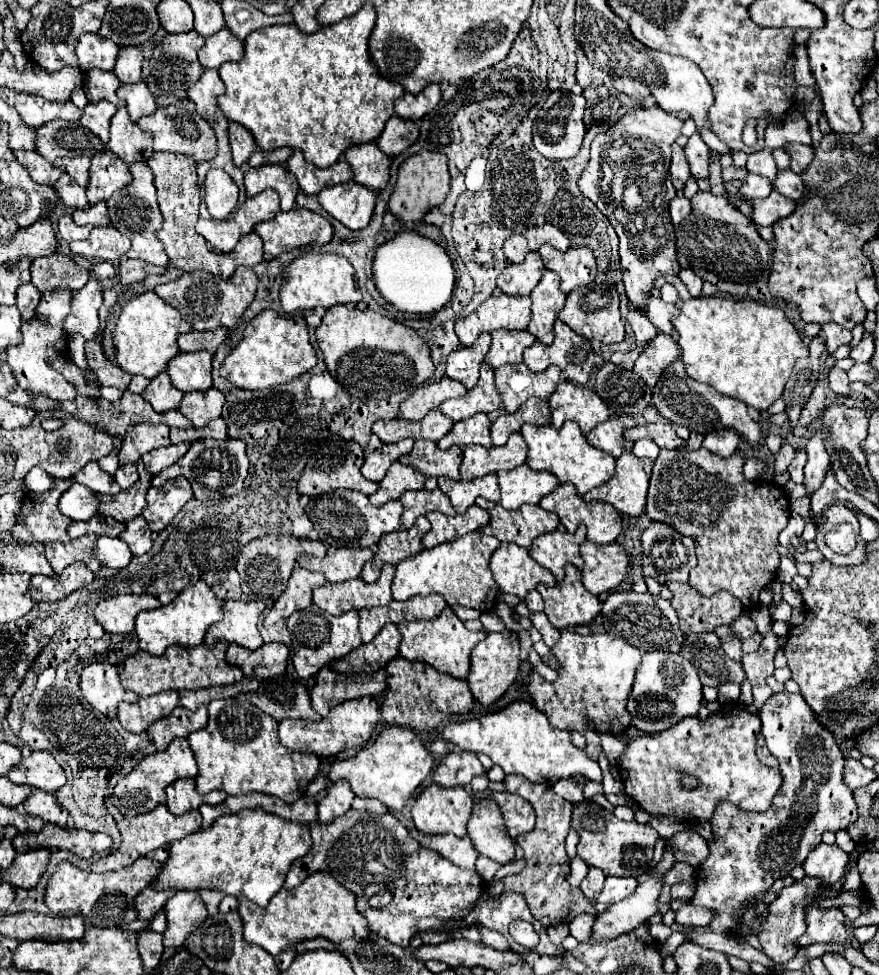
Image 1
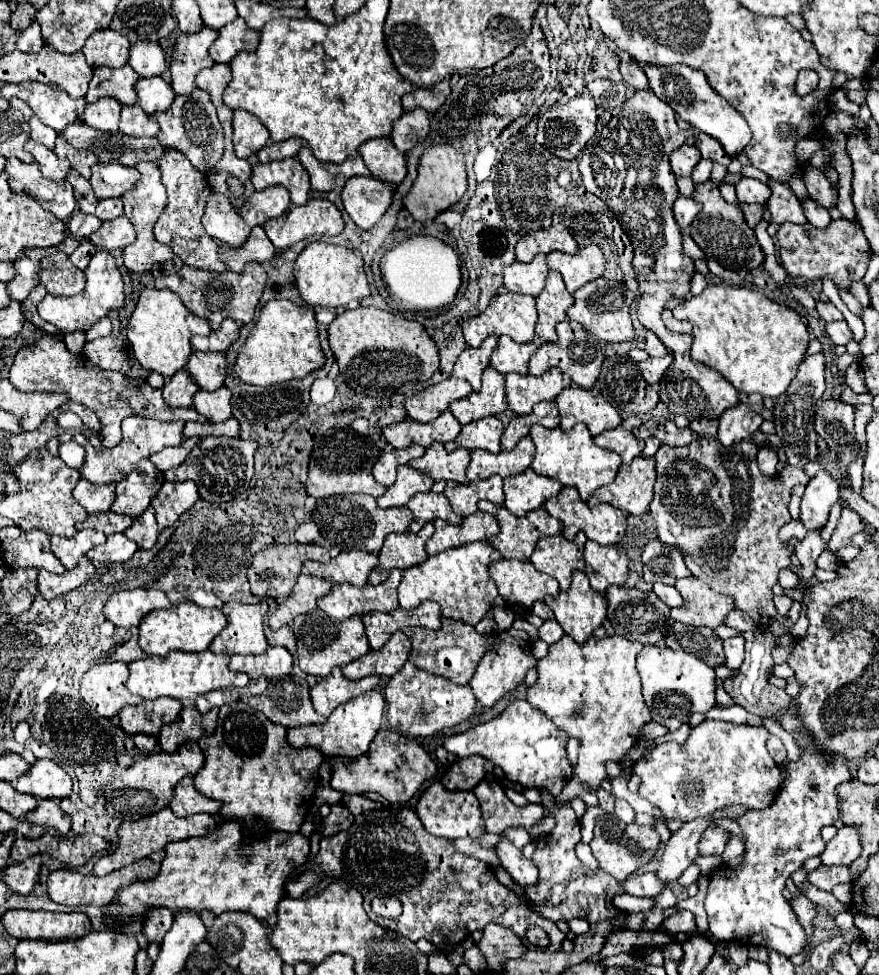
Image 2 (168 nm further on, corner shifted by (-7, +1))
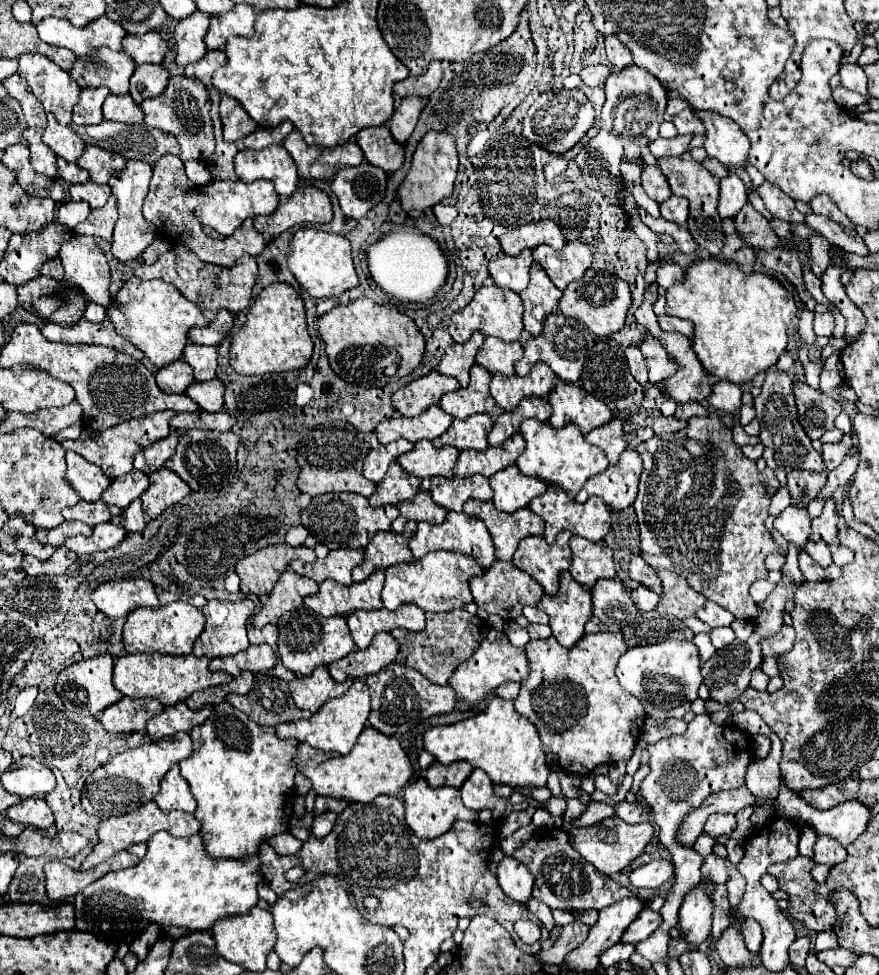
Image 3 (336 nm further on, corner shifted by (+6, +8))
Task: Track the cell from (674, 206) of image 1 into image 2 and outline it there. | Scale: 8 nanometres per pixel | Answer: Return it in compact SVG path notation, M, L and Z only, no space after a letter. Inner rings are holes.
M683 195L677 197L677 201L673 205L673 217L683 231L689 229L691 221L697 217L697 213L699 213L699 203L695 203L695 199L683 197Z

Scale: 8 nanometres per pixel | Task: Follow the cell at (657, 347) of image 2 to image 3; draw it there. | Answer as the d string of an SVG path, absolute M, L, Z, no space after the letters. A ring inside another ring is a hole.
M650 334L642 336L642 342L640 342L638 348L640 348L640 352L646 358L648 374L650 374L650 382L652 384L670 378L676 372L676 364L670 360L670 356L662 348L662 344L656 338L652 338Z

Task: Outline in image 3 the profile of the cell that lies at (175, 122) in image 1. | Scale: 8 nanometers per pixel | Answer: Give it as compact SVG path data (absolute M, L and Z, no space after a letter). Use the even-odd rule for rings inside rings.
M184 74L172 76L168 80L166 90L162 96L144 100L140 104L144 112L144 122L150 128L158 128L166 134L172 134L180 144L180 158L186 160L206 160L214 152L214 134L212 134L212 122L210 122L210 96L204 88L204 84L196 78L188 78Z

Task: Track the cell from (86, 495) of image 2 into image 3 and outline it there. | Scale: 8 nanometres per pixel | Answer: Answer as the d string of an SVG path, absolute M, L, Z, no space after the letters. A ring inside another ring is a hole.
M66 452L66 464L66 480L78 492L78 496L86 502L98 502L102 492L108 488L110 478L104 476L96 464L84 460L76 452Z

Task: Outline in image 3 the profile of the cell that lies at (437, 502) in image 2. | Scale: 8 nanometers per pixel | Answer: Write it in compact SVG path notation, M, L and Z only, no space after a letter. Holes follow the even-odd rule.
M420 490L412 500L400 502L398 508L400 508L400 520L396 520L394 526L398 524L404 526L408 520L414 520L414 522L426 520L432 524L440 524L446 520L446 514L448 514L448 510L434 504L430 492L424 492L424 490Z

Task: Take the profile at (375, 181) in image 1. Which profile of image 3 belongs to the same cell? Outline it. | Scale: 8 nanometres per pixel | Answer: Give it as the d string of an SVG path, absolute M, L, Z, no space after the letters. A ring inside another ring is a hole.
M388 126L364 128L356 134L356 144L362 148L364 158L386 174L396 172L404 162L404 146L394 142Z

